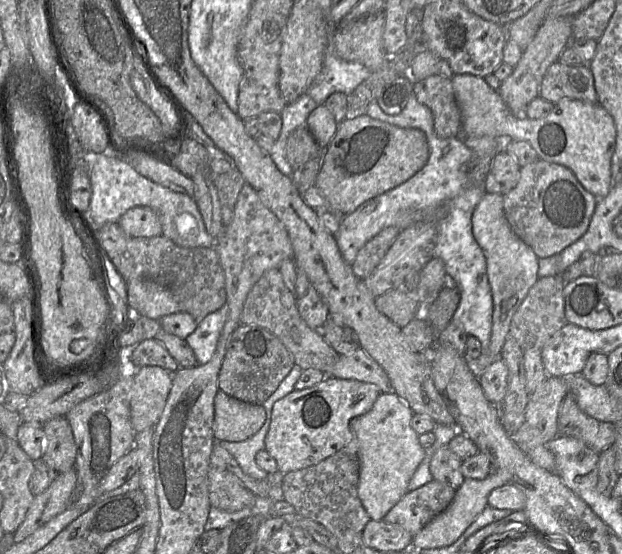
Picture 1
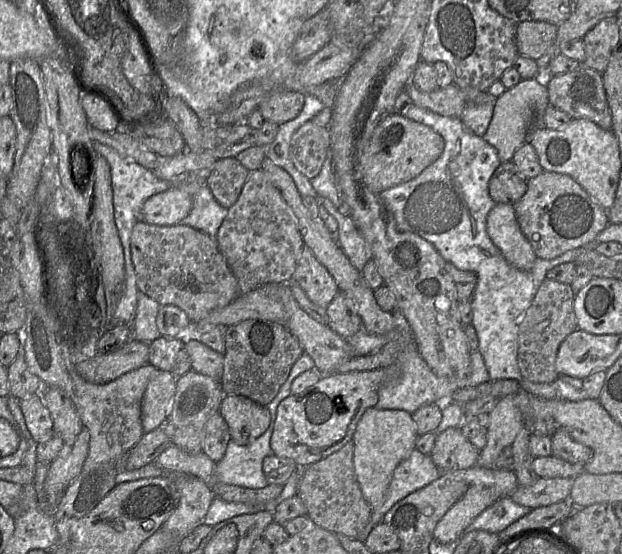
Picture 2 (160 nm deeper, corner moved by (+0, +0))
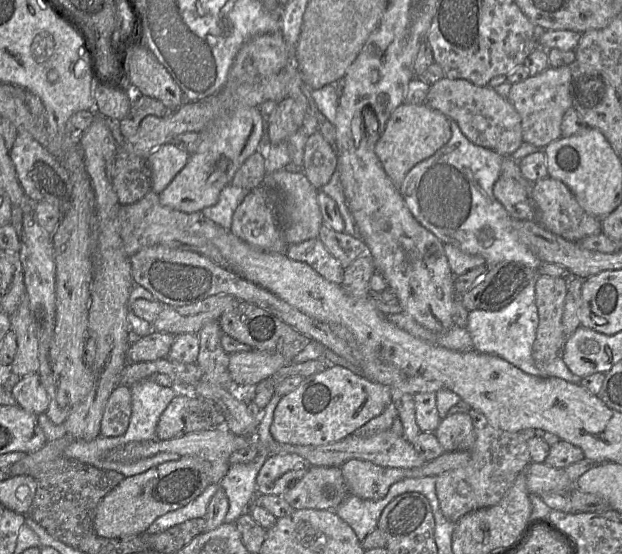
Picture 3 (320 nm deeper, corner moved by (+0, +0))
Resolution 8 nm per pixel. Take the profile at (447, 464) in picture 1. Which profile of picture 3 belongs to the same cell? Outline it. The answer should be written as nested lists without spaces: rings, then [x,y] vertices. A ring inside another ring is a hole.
[[[467,412],[441,419],[434,433],[444,452],[470,451],[475,444],[473,423]]]

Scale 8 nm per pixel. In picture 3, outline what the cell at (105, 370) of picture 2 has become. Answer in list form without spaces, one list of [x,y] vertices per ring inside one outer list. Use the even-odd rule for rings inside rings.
[[[152,331],[128,346],[126,364],[167,358],[173,340],[174,334]]]

